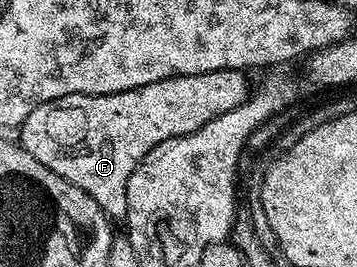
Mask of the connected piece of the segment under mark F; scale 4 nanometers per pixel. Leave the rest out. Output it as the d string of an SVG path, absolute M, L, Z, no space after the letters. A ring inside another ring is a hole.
M221 69L200 75L187 77L169 77L156 83L148 83L144 87L136 87L119 93L108 95L68 95L43 105L37 105L20 127L20 144L33 158L44 163L49 170L75 184L83 191L88 191L100 207L111 219L122 219L126 216L126 184L136 171L136 167L164 139L183 137L224 115L224 111L232 111L237 105L246 102L252 92L252 85L246 82L247 74L240 69Z

